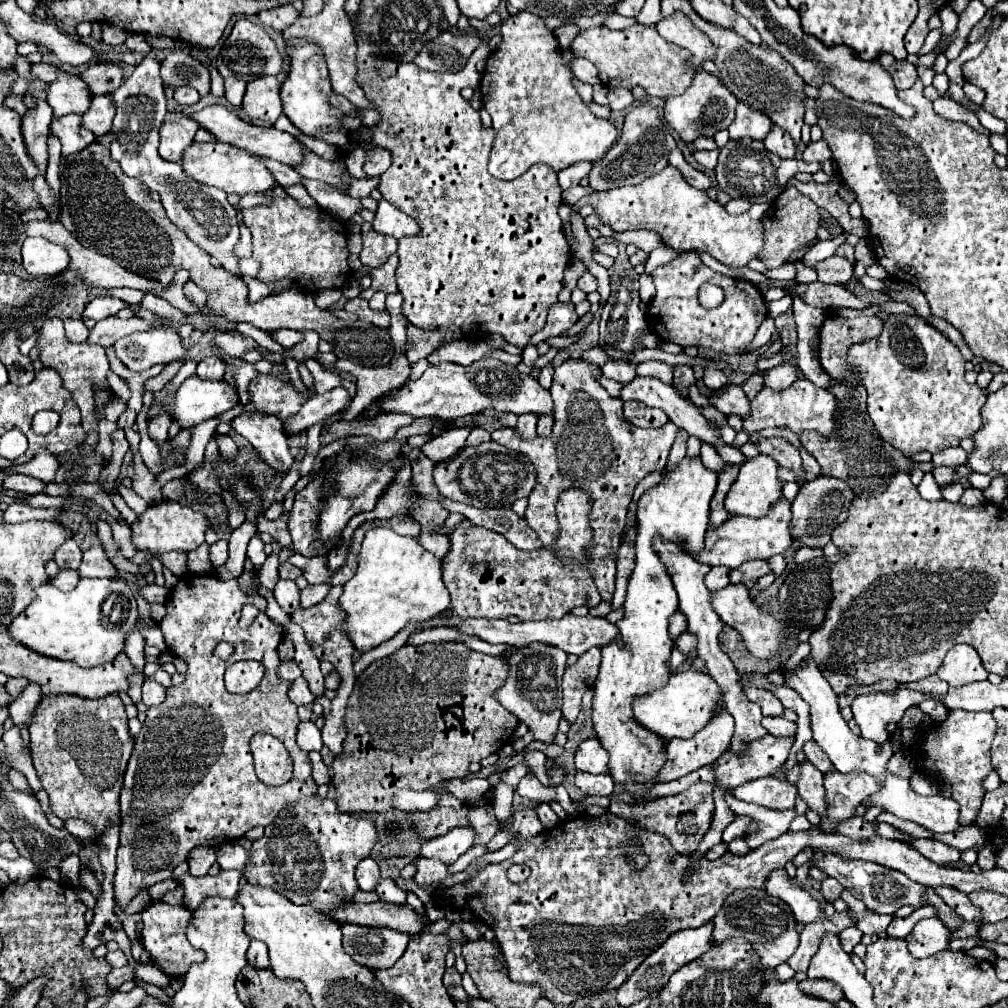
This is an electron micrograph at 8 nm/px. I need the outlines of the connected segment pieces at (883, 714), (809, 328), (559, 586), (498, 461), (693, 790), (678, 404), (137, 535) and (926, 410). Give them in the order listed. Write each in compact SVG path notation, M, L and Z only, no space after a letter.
M899 688L897 694L867 692L853 700L851 710L857 726L861 728L861 736L883 744L885 740L889 740L887 726L897 724L903 718L903 712L923 698L925 694L905 688Z
M797 294L793 296L793 314L795 314L795 324L799 332L797 340L797 368L801 374L817 384L819 388L827 388L835 384L821 368L819 364L819 330L825 320L821 320L823 310L817 306L807 306Z
M579 488L563 490L556 504L559 532L555 550L519 550L505 536L483 528L483 526L461 526L457 524L451 532L451 552L443 560L443 582L451 594L451 608L459 616L483 616L483 618L507 618L517 616L519 620L543 620L543 618L561 618L569 614L575 606L597 606L601 596L595 588L595 580L587 570L589 552L593 548L593 532L589 526L591 514L591 494Z
M483 442L479 446L467 446L451 460L437 462L433 482L441 498L463 502L475 508L501 508L505 502L511 506L517 498L529 496L535 486L535 468L527 456L497 442Z
M697 782L675 796L655 798L655 800L649 800L641 806L629 806L625 802L611 802L609 810L613 814L625 818L631 824L639 824L645 830L653 830L653 832L667 836L677 852L689 854L689 852L697 850L699 842L703 840L705 832L711 826L713 810L715 810L713 808L713 784L711 782Z
M637 376L631 384L623 386L621 400L639 400L647 406L665 410L671 422L675 422L687 434L697 436L701 442L715 446L719 440L719 434L715 432L715 428L711 428L709 420L701 414L701 410L693 402L679 396L673 386L663 384L657 378Z
M165 500L161 504L149 506L143 514L139 514L139 522L131 526L133 544L137 550L149 550L149 552L171 552L171 550L189 552L205 542L207 526L209 520L201 512L195 512L187 504Z
M891 314L879 338L849 348L847 362L849 368L855 368L863 380L863 386L867 388L867 412L881 438L905 456L915 456L919 452L935 454L943 448L959 446L963 438L973 436L983 424L981 408L989 392L977 384L965 382L965 358L961 356L959 348L951 344L939 330L929 326L923 318Z

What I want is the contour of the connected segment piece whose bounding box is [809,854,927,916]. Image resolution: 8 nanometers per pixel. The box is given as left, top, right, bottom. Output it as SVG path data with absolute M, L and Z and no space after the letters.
M825 854L821 858L811 858L809 866L815 866L819 870L823 870L825 874L839 878L839 882L859 900L863 900L867 904L867 908L871 908L877 914L889 914L893 916L901 906L911 906L913 910L921 908L925 904L925 894L927 888L923 884L915 884L913 880L909 880L907 876L903 876L903 872L893 870L893 868L883 868L881 864L875 862L863 862L863 860L843 860L841 856L835 854Z

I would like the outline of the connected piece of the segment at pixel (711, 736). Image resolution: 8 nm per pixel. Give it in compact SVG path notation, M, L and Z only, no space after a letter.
M721 704L715 708L715 716L695 734L691 736L689 740L687 738L673 738L669 744L667 744L667 760L663 764L663 768L659 770L659 774L653 778L655 784L659 782L671 782L671 780L677 780L701 766L707 766L707 764L713 764L727 748L729 748L729 742L731 742L731 734L733 734L733 718L729 716L727 708L723 708Z

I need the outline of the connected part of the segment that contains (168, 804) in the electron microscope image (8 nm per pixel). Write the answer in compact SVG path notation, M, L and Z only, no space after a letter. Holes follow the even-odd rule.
M185 574L179 578L167 600L167 616L159 622L159 628L165 636L167 648L187 662L185 682L167 690L167 698L159 706L147 710L147 718L141 726L139 736L135 738L135 748L125 770L125 780L121 788L121 844L117 852L117 872L115 872L115 904L125 908L145 886L163 882L171 878L171 872L177 864L187 860L189 852L197 846L219 846L225 840L237 840L247 830L255 826L267 826L277 816L277 812L299 798L311 796L317 790L317 784L311 778L311 764L307 752L299 750L295 744L297 732L297 706L289 700L287 690L291 682L277 678L277 646L283 640L283 628L269 620L265 614L265 598L257 592L241 590L239 582L219 580L215 576L203 574ZM245 604L255 604L259 616L255 622L241 630L237 620ZM227 640L235 646L235 652L229 660L219 660L213 656L217 642ZM237 660L257 660L265 666L265 678L259 686L247 694L235 696L225 690L223 672L231 662ZM265 732L279 738L291 754L293 776L283 786L265 786L253 770L253 756L249 750L249 740L253 734Z

